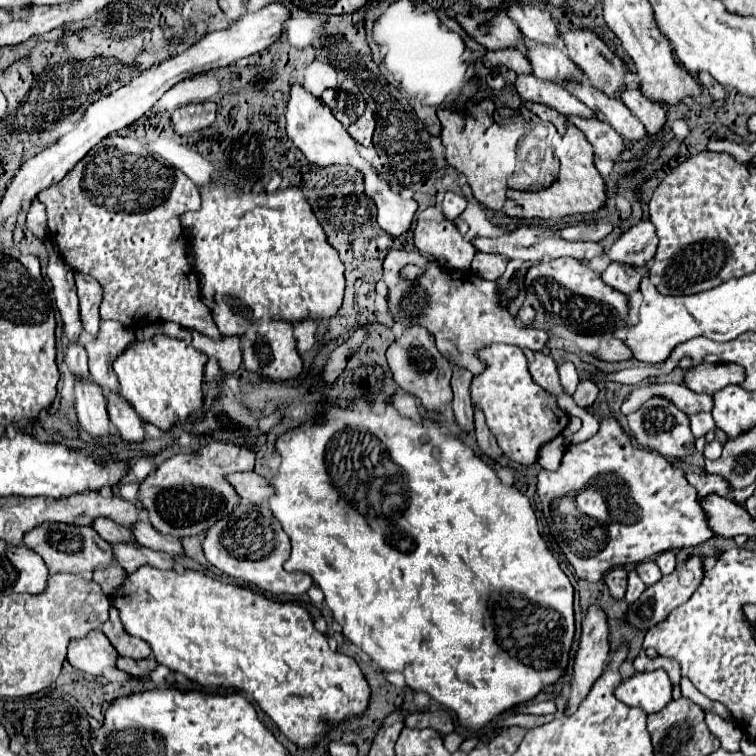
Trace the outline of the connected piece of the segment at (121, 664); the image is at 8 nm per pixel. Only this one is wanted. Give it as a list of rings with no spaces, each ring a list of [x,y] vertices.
[[[118,655],[116,667],[120,671],[126,671],[128,675],[142,677],[142,675],[148,675],[156,667],[156,661],[148,661],[148,659],[128,659],[128,657],[120,657]]]

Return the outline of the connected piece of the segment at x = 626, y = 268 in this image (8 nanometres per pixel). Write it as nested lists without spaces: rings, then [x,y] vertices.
[[[610,263],[604,271],[602,271],[602,281],[610,287],[614,287],[616,291],[630,295],[634,291],[638,291],[640,287],[640,279],[648,273],[646,267],[632,267],[632,265],[620,265],[620,263]]]

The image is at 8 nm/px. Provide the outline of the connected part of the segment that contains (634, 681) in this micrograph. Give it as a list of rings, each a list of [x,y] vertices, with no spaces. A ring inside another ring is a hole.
[[[664,669],[634,673],[618,685],[614,695],[630,707],[640,707],[646,713],[658,713],[672,701],[672,683]]]

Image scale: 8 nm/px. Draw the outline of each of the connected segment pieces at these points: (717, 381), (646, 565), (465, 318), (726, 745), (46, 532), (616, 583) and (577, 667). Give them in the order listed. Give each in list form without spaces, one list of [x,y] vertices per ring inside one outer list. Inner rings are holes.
[[[700,363],[686,371],[684,385],[694,393],[716,393],[726,385],[740,385],[744,369],[732,363]]]
[[[644,561],[640,565],[636,565],[636,571],[640,573],[640,579],[646,583],[646,585],[652,585],[656,581],[660,581],[662,573],[658,569],[658,565],[654,561]]]
[[[392,249],[384,261],[384,281],[390,289],[388,311],[396,321],[408,325],[424,325],[436,339],[436,347],[450,363],[470,369],[474,375],[482,373],[486,365],[476,357],[478,349],[484,349],[492,343],[508,343],[520,349],[542,351],[550,341],[550,335],[544,329],[518,325],[516,319],[500,305],[500,295],[496,293],[496,283],[486,281],[472,271],[452,271],[438,269],[418,251],[398,251]],[[404,265],[426,267],[426,273],[418,281],[406,281],[400,277]]]
[[[706,711],[706,725],[710,727],[710,731],[714,735],[718,735],[718,739],[722,743],[722,749],[730,749],[730,751],[740,749],[742,731],[740,731],[740,727],[736,723],[730,723],[730,721],[722,719],[720,715],[716,715],[712,711]]]
[[[40,523],[24,535],[24,545],[36,551],[50,573],[82,573],[102,569],[112,563],[112,547],[92,527],[78,527],[66,523]]]
[[[612,569],[612,573],[606,575],[606,585],[610,587],[610,593],[614,599],[624,599],[626,593],[626,569]]]
[[[590,607],[582,621],[580,643],[574,657],[572,693],[564,715],[572,715],[582,703],[582,699],[590,693],[592,685],[608,665],[608,653],[610,653],[610,645],[608,645],[606,615],[600,607]]]

